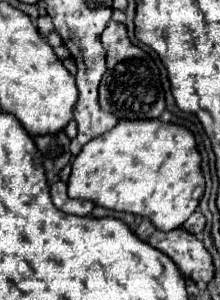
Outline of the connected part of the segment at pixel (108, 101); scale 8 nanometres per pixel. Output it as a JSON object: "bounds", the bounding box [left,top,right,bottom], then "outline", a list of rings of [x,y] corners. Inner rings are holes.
{"bounds":[100,20,164,120],"outline":[[[110,20],[102,32],[102,44],[106,48],[106,74],[100,82],[100,106],[106,112],[116,114],[126,120],[146,120],[158,118],[164,110],[164,92],[160,84],[160,72],[150,54],[134,46],[128,38],[126,26]]]}

